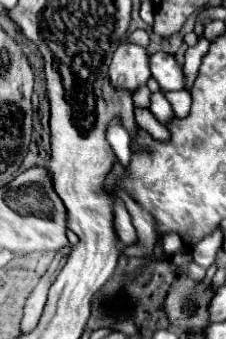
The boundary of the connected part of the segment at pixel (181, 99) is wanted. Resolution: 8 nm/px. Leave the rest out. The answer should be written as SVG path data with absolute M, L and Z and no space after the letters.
M172 91L172 93L164 93L164 95L172 103L178 119L184 119L190 113L190 93L188 91Z

